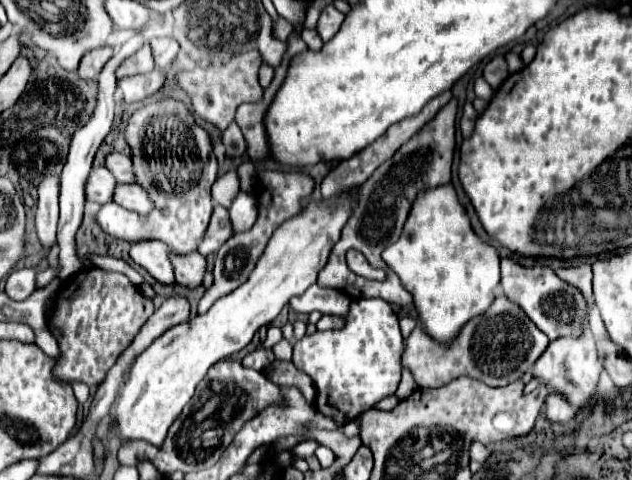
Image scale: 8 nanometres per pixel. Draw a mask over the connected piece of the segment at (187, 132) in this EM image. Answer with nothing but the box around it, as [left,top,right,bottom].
[98,98,218,254]

